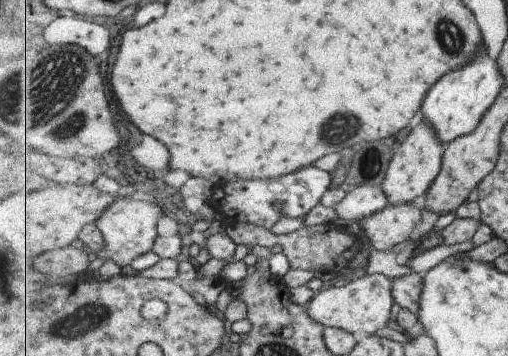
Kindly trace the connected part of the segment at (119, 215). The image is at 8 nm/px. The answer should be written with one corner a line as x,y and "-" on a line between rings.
129,194
119,196
118,200
95,222
104,236
104,245
100,251
92,252
92,255
104,261
110,260
120,268
131,266
135,258
154,250
154,244
158,239
157,222
162,216
163,210
157,203
134,200

